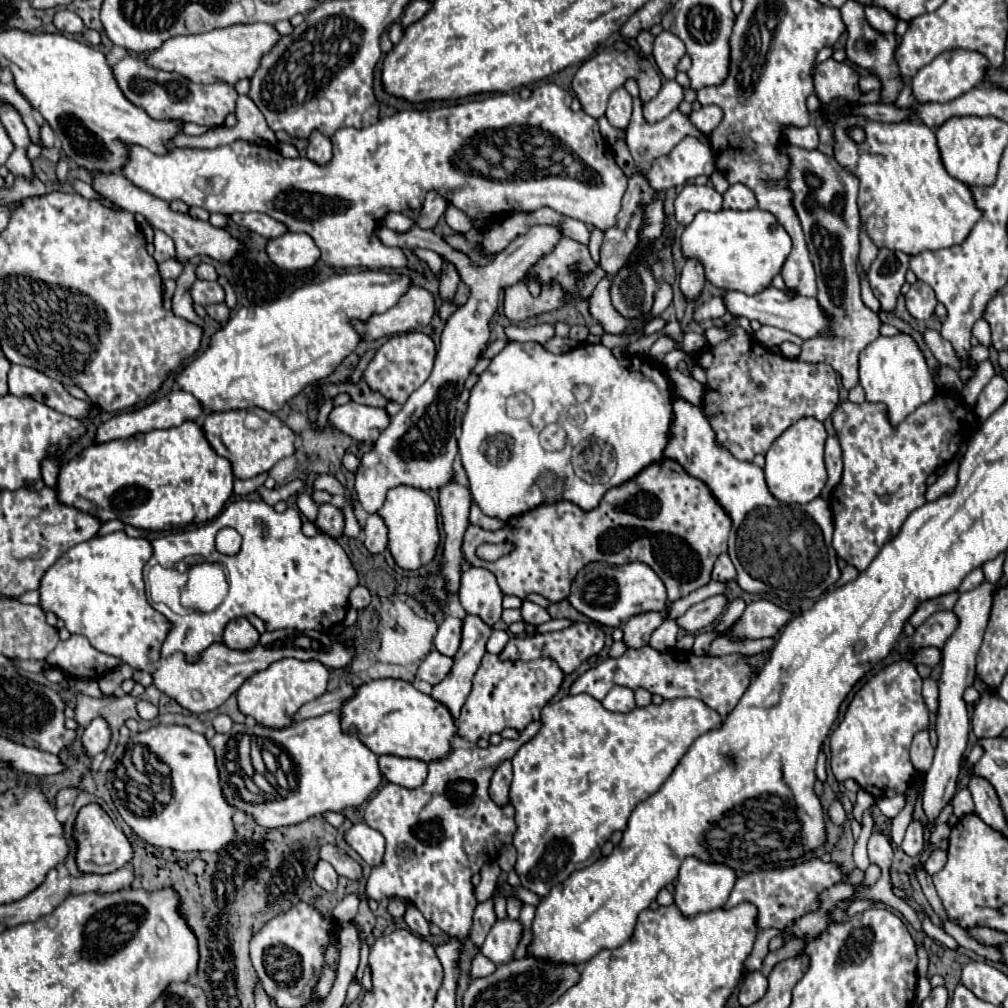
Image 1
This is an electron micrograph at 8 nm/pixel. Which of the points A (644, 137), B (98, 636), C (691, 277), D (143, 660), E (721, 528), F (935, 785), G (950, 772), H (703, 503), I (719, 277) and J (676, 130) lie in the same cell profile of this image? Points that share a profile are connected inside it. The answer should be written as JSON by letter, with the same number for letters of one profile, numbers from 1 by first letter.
{"A":1,"B":2,"C":3,"D":2,"E":4,"F":5,"G":5,"H":4,"I":6,"J":1}

